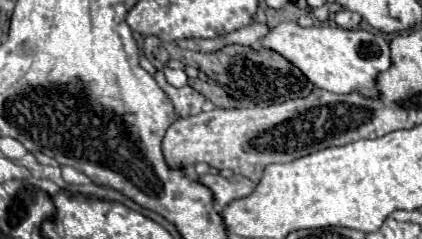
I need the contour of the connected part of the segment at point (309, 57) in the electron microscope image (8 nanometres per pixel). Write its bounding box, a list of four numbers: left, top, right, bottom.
[262,23,392,97]

